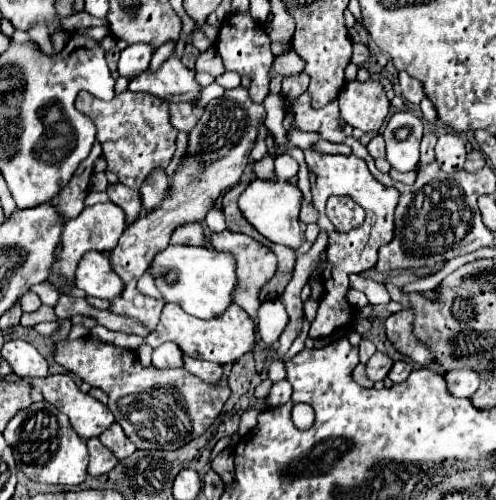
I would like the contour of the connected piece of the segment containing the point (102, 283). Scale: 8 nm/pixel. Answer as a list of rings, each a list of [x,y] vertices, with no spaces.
[[[90,251],[82,257],[82,263],[78,265],[76,287],[84,289],[90,297],[112,301],[122,293],[124,283],[114,273],[106,255],[98,251]]]

